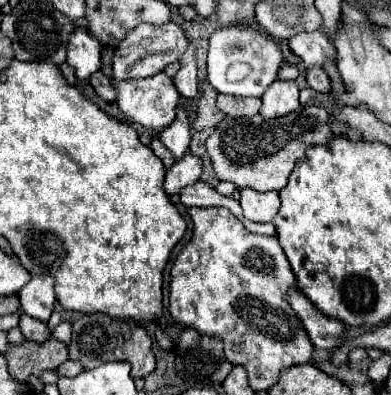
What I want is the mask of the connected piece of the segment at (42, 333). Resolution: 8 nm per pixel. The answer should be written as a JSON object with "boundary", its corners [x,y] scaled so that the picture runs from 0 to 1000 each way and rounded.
{"boundary":[[[54,790],[54,810],[49,810],[49,835],[59,841],[59,851],[69,861],[120,861],[130,851],[130,841],[120,835],[120,825],[90,805],[79,805],[74,795]]]}

